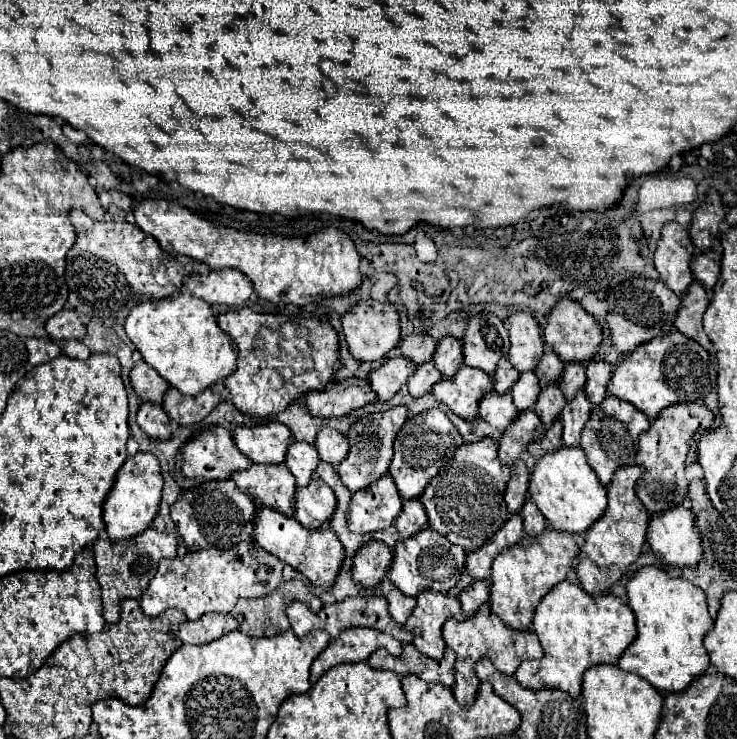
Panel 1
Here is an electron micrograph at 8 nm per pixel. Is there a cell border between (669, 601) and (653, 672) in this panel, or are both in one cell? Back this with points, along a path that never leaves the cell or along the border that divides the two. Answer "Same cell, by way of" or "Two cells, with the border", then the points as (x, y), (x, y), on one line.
Same cell, by way of (661, 612), (658, 645)

